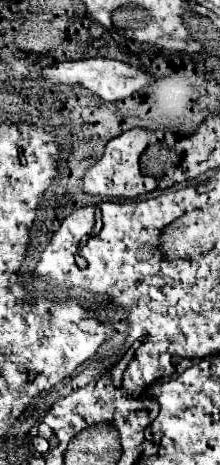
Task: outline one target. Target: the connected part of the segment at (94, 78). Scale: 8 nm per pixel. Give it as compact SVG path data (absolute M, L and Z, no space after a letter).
M89 58L89 60L61 62L59 66L43 68L41 76L43 76L43 80L55 82L55 84L69 84L69 86L77 84L77 86L83 86L85 90L89 90L91 94L95 94L95 96L99 96L101 100L107 100L107 102L129 98L131 94L135 94L137 90L145 88L151 82L151 74L143 72L141 68L123 64L119 60L107 60L107 58Z

